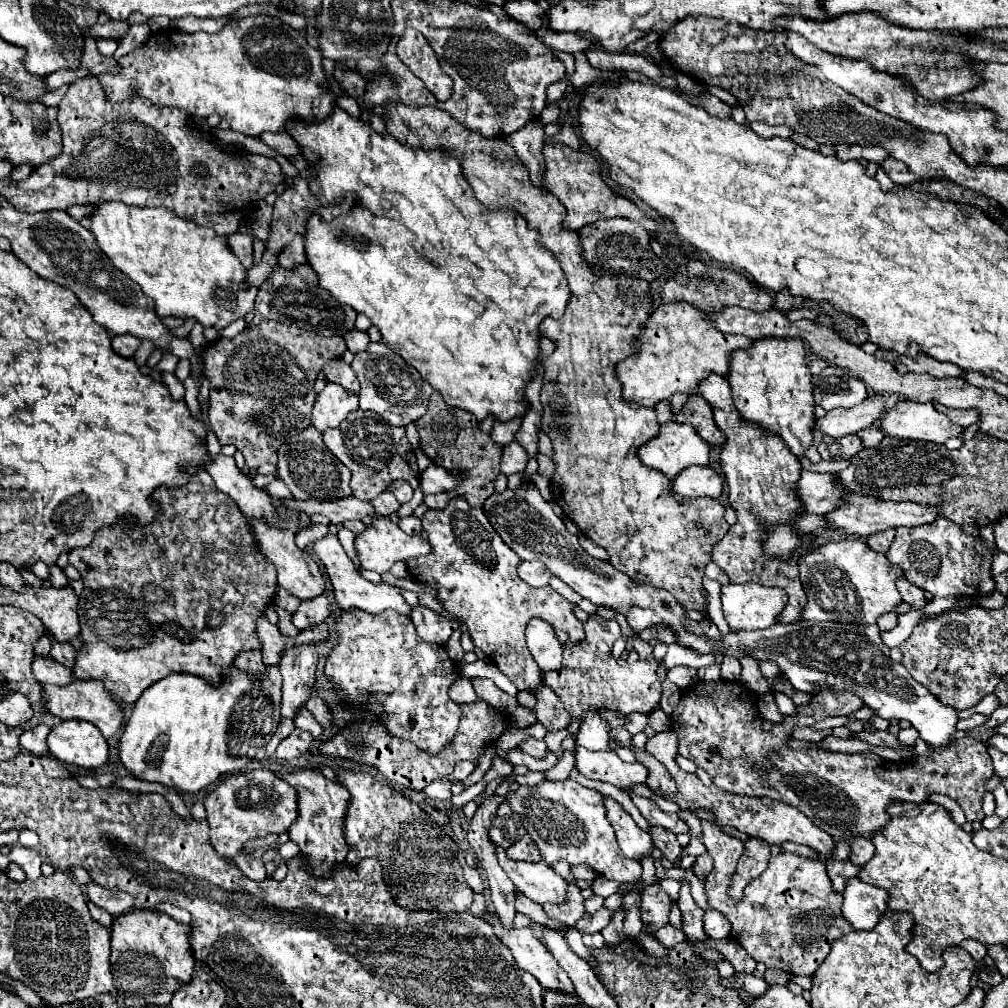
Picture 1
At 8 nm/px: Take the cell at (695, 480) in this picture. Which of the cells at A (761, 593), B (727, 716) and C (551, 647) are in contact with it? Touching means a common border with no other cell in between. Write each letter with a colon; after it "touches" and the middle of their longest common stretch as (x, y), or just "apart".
A: apart
B: apart
C: apart

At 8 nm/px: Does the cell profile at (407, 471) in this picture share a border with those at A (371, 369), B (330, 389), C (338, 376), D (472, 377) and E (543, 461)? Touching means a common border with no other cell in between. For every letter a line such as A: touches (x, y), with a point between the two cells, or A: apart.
A: touches (382, 417)
B: touches (342, 421)
C: apart
D: apart
E: apart

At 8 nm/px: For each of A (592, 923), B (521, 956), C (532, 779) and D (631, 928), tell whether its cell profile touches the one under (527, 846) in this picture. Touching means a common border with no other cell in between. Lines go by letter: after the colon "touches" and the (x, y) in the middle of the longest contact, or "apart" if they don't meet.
A: apart
B: apart
C: apart
D: touches (535, 845)

